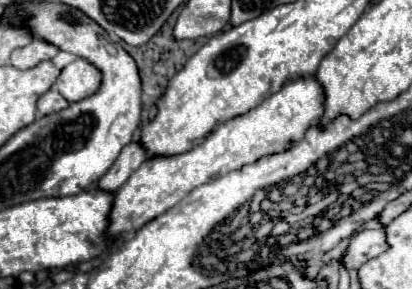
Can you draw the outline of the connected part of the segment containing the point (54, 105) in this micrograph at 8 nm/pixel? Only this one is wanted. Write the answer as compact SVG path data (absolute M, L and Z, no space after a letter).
M49 89L47 93L43 93L37 101L37 111L39 115L49 115L49 113L57 113L61 109L69 107L69 103L59 95L59 91L55 89Z

